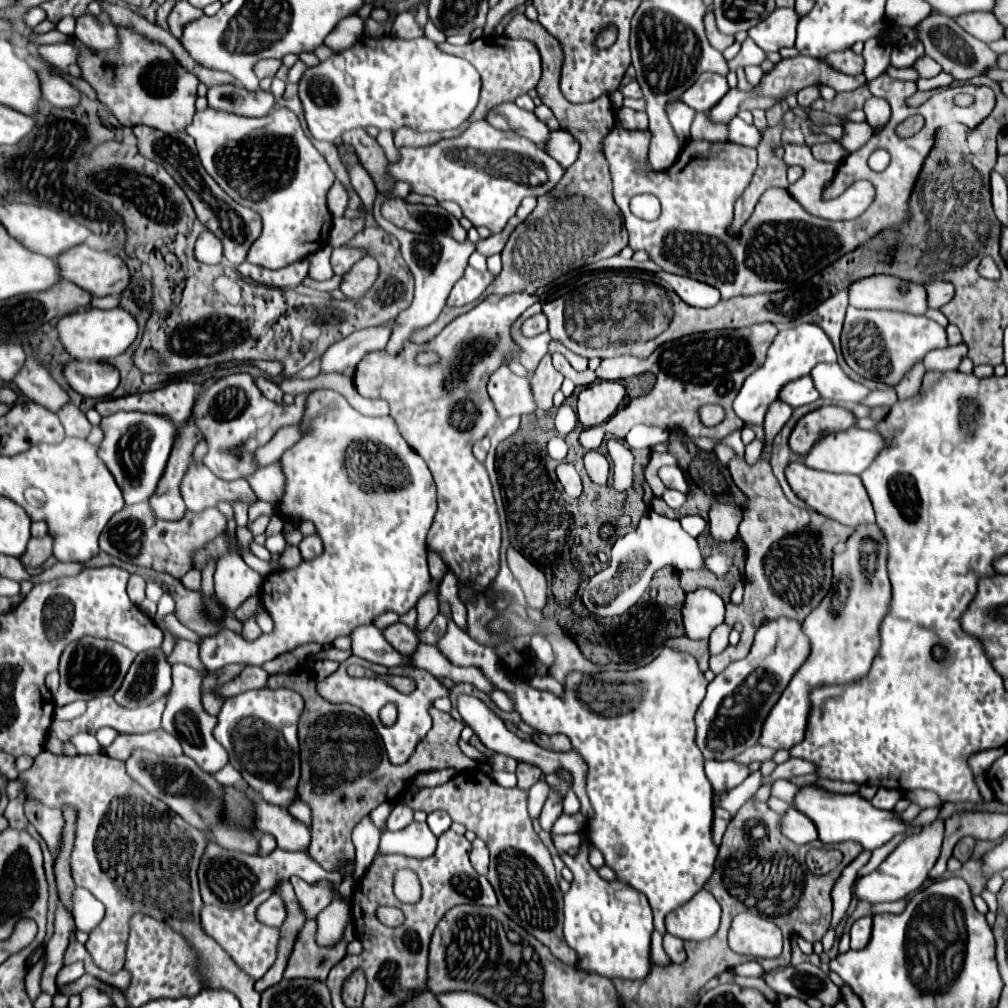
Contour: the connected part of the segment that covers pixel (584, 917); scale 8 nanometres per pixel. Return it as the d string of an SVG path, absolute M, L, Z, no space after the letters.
M583 846L579 856L561 856L565 866L573 872L571 890L565 894L565 940L567 944L579 954L579 968L587 972L597 972L607 978L631 978L641 980L649 970L649 958L651 958L651 932L653 932L653 914L651 906L647 902L647 896L635 888L631 888L625 882L605 882L597 870L587 860L587 848Z

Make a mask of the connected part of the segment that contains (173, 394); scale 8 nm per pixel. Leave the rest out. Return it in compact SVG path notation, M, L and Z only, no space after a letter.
M171 382L163 388L151 390L151 392L139 392L129 394L123 398L111 398L97 402L95 410L101 416L111 416L117 410L139 410L139 412L153 412L153 414L167 414L175 422L175 426L181 426L189 420L193 402L197 396L197 386L193 382Z

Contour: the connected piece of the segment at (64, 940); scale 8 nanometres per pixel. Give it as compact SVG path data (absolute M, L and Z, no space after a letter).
M59 902L57 904L57 912L55 912L55 932L51 936L51 940L47 942L47 966L41 978L41 988L43 992L49 992L51 996L57 994L57 986L55 986L55 974L63 968L63 954L73 938L73 916L69 914L69 910Z

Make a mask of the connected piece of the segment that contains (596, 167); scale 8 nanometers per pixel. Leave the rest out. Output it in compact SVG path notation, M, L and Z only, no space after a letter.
M517 14L507 24L505 34L511 38L531 40L537 46L543 64L543 76L537 84L537 94L541 102L553 110L561 128L569 130L575 136L575 140L579 142L579 156L565 170L555 190L551 190L551 194L539 196L535 210L527 216L525 222L521 222L515 228L515 232L509 238L509 244L505 244L505 250L501 252L503 270L481 294L481 300L485 300L489 294L535 294L539 286L547 286L547 282L559 278L563 272L615 256L627 246L623 216L615 200L611 198L607 162L603 162L603 154L599 152L601 138L607 136L607 132L615 126L615 116L609 98L603 96L591 104L571 104L565 100L565 96L559 90L563 50L561 44L551 34L547 34L543 26L539 26L539 22L531 22L523 14Z

